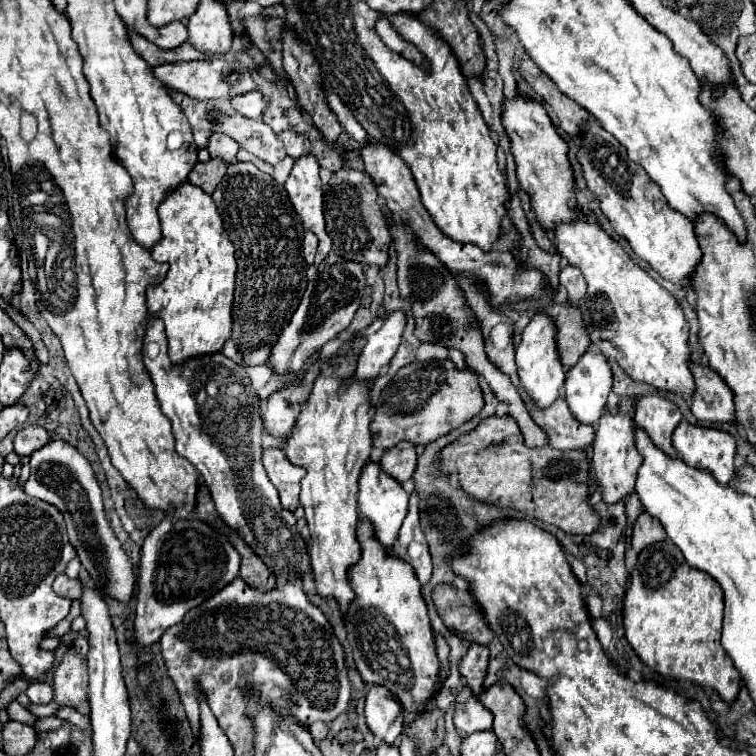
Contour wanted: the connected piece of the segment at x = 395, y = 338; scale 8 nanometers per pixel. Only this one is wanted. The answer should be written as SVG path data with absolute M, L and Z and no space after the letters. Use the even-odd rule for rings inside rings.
M395 310L383 314L383 318L375 318L371 326L361 332L367 338L359 360L357 360L357 380L375 380L379 372L391 362L393 354L401 344L401 334L407 324L407 314L403 310Z

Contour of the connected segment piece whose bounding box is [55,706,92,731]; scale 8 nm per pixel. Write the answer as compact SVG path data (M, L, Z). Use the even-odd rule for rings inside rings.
M64 706L57 712L57 714L55 714L55 717L61 718L64 721L69 721L82 730L92 730L90 717L79 713L75 708Z

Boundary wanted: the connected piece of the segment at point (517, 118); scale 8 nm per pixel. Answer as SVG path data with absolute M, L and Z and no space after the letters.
M517 92L513 98L503 100L501 122L511 140L511 152L517 164L517 178L521 182L521 188L531 196L531 204L541 226L547 232L553 232L555 224L575 220L577 214L581 214L581 208L575 202L573 170L567 160L567 144L555 132L545 106Z

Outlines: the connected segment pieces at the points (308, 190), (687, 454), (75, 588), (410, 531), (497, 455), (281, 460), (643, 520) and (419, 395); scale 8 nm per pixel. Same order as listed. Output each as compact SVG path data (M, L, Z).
M305 154L295 160L295 166L285 182L285 190L289 194L293 208L301 216L303 226L319 238L319 248L315 256L315 266L319 266L331 250L331 240L325 232L323 190L319 178L319 164L315 156Z
M681 420L673 432L673 446L685 464L713 472L713 478L719 484L727 486L735 474L735 438L729 432L693 426L687 420Z
M59 574L53 582L53 590L57 596L69 598L69 600L79 600L81 598L81 582L79 580L71 580L65 574Z
M415 490L411 492L409 498L409 512L399 530L399 544L395 548L395 554L413 566L415 576L421 584L429 582L433 566L431 566L427 540L419 528L419 496Z
M491 416L479 422L479 426L463 436L457 442L449 444L441 452L441 472L453 476L457 474L461 488L487 504L495 504L501 508L513 508L529 518L541 520L545 524L553 524L567 534L591 534L601 524L599 514L589 504L589 480L593 476L593 464L587 460L587 450L569 450L561 452L551 446L545 448L527 448L523 434L513 420L513 416Z
M265 450L263 466L271 484L277 488L281 506L289 512L295 512L299 506L299 480L305 476L305 468L293 466L283 450Z
M641 512L641 516L633 526L633 536L631 536L633 548L641 552L641 548L661 540L665 540L665 530L661 528L661 524L657 524L657 520L653 520L653 516L649 516L647 512Z
M449 360L415 362L403 366L393 376L391 384L381 392L375 404L375 418L371 424L373 446L387 450L379 462L381 470L401 484L407 482L417 466L415 446L427 446L439 436L449 434L451 430L459 428L473 416L477 416L481 408L483 408L483 394L479 388L477 374L469 370L457 370L455 364Z

